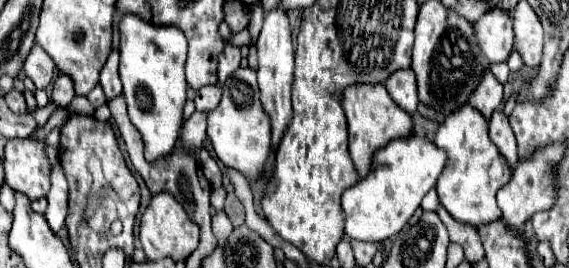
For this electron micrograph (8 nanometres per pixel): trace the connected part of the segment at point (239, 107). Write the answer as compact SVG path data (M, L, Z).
M249 67L237 69L223 83L223 99L217 109L207 115L207 137L225 167L239 171L247 181L259 181L265 175L271 151L271 125L259 99L257 75Z

